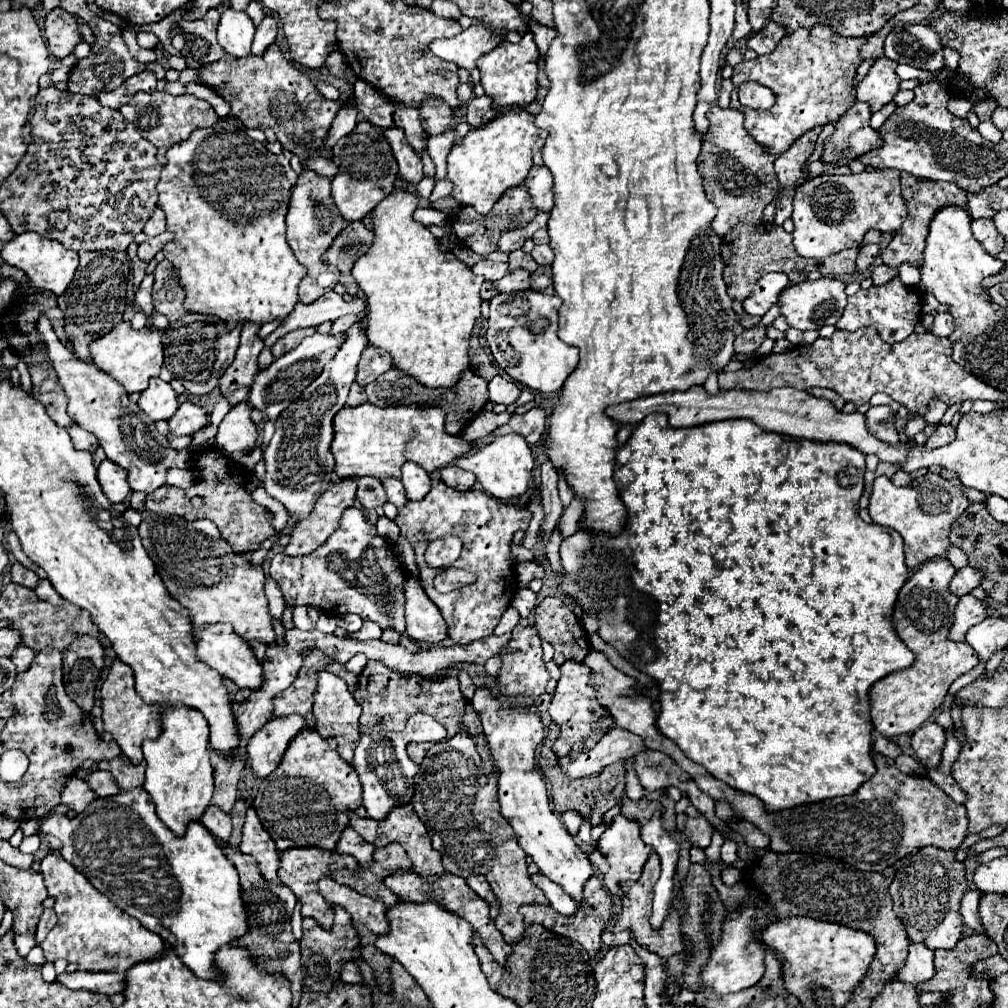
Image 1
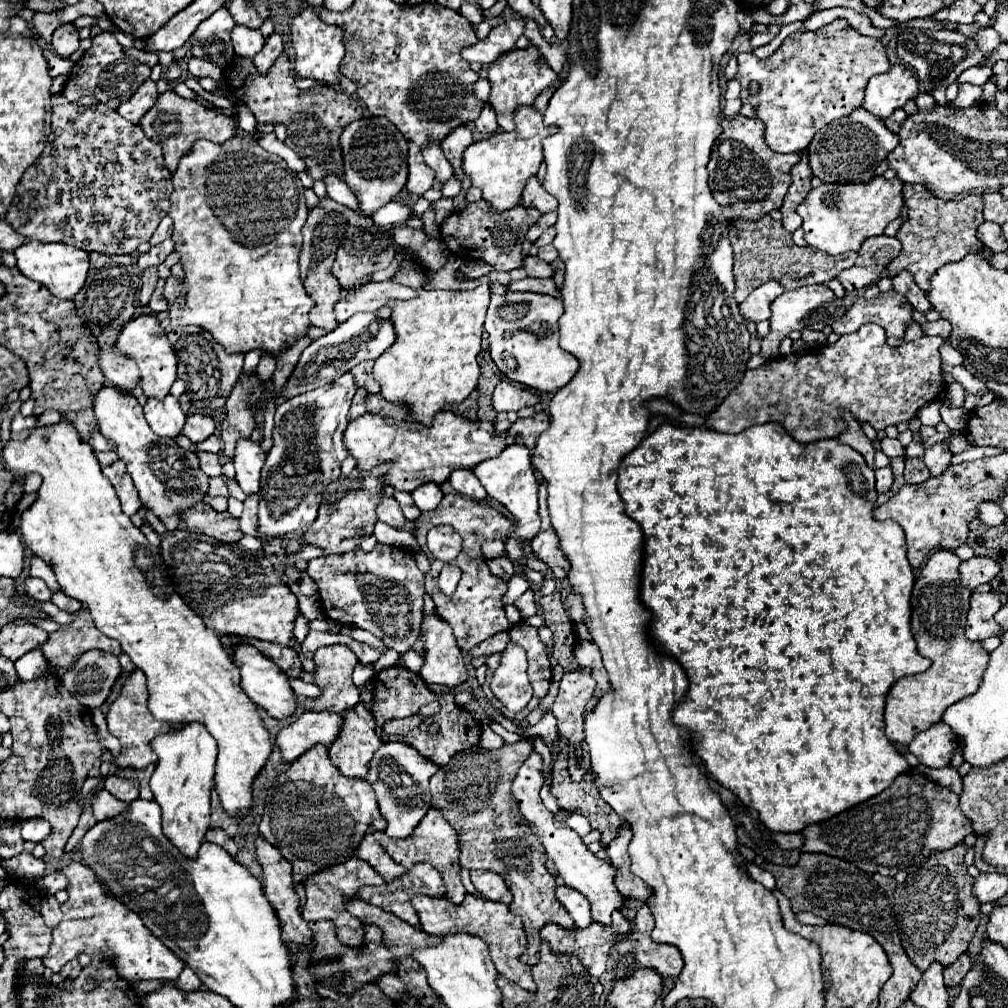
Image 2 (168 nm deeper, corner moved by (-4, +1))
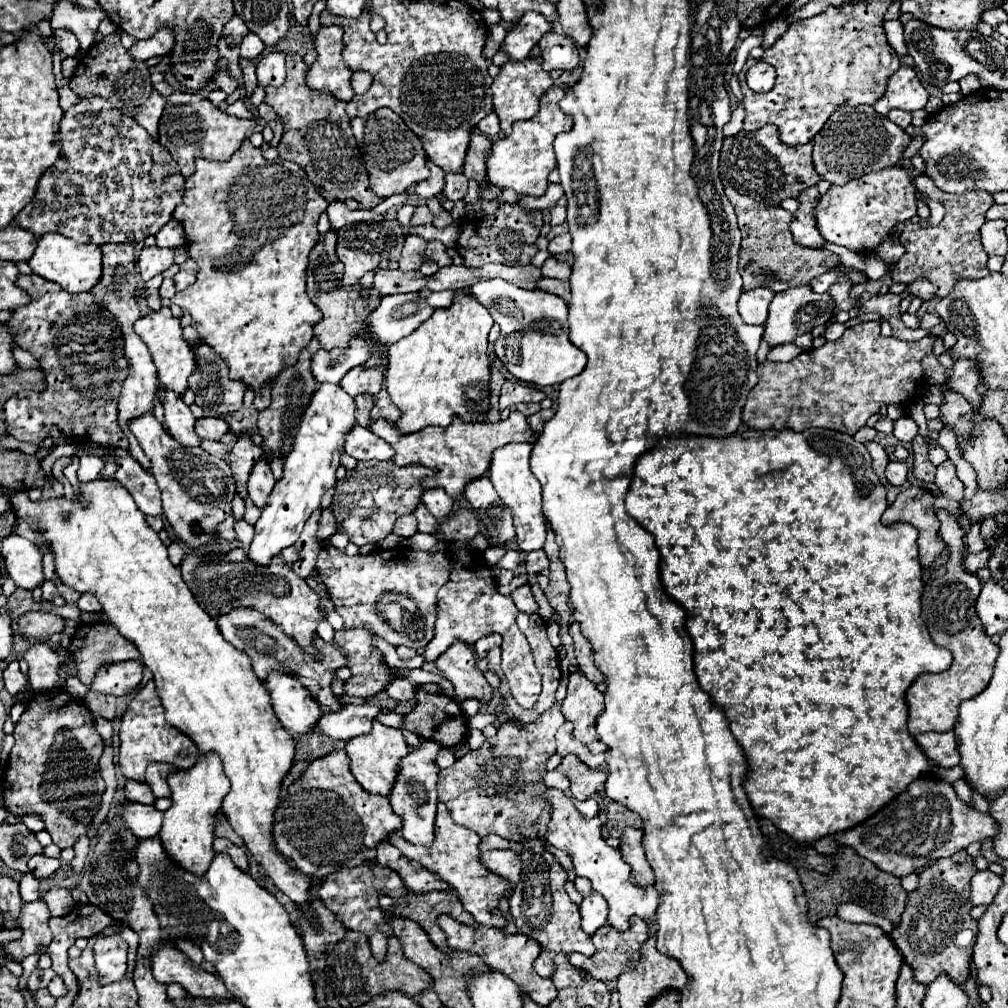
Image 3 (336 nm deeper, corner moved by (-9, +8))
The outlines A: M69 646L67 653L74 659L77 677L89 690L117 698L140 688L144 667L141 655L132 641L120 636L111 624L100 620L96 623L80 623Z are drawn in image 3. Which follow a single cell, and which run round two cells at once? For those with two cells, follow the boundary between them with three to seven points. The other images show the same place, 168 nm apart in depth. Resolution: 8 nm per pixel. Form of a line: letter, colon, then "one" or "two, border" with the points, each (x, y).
A: two, border (140, 660), (128, 659), (103, 664), (94, 673), (88, 685)

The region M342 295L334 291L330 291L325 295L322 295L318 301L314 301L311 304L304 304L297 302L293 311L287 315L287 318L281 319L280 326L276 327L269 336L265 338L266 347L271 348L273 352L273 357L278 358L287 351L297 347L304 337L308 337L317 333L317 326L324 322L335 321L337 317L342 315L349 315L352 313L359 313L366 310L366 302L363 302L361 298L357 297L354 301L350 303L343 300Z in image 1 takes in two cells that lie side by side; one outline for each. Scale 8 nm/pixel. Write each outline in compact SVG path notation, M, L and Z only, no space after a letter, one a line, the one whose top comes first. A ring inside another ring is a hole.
M330 291L311 304L297 302L287 318L281 319L280 326L276 327L265 338L266 347L273 348L279 338L284 337L291 331L311 326L317 328L318 325L327 321L335 321L337 317L342 315L357 314L366 310L366 302L363 302L361 298L357 297L349 303L344 301L341 296L334 291Z
M311 326L287 333L284 337L279 338L275 345L273 345L273 348L271 348L273 357L281 357L283 354L287 353L287 351L297 347L304 337L314 335L317 332L316 327Z

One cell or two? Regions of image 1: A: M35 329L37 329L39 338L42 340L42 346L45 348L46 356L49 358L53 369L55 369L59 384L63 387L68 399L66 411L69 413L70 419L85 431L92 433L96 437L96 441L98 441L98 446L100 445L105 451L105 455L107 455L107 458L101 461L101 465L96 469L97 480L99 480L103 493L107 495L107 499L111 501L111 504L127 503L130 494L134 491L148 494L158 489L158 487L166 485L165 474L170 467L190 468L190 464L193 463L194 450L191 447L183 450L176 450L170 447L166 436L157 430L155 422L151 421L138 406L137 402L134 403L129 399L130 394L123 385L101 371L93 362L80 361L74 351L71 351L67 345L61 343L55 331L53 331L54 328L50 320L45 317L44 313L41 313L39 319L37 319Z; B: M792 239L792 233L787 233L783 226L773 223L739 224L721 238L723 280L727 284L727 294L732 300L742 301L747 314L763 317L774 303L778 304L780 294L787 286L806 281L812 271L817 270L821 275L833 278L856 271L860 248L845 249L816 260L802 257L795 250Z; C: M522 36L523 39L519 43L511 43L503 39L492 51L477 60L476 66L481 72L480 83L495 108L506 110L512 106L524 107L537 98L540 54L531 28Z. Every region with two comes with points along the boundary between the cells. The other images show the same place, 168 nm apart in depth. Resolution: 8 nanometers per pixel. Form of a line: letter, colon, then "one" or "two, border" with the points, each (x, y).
A: two, border (106, 459), (109, 458), (127, 471), (127, 483), (132, 491)
B: two, border (790, 283), (788, 277), (782, 271), (765, 272), (742, 301)
C: one

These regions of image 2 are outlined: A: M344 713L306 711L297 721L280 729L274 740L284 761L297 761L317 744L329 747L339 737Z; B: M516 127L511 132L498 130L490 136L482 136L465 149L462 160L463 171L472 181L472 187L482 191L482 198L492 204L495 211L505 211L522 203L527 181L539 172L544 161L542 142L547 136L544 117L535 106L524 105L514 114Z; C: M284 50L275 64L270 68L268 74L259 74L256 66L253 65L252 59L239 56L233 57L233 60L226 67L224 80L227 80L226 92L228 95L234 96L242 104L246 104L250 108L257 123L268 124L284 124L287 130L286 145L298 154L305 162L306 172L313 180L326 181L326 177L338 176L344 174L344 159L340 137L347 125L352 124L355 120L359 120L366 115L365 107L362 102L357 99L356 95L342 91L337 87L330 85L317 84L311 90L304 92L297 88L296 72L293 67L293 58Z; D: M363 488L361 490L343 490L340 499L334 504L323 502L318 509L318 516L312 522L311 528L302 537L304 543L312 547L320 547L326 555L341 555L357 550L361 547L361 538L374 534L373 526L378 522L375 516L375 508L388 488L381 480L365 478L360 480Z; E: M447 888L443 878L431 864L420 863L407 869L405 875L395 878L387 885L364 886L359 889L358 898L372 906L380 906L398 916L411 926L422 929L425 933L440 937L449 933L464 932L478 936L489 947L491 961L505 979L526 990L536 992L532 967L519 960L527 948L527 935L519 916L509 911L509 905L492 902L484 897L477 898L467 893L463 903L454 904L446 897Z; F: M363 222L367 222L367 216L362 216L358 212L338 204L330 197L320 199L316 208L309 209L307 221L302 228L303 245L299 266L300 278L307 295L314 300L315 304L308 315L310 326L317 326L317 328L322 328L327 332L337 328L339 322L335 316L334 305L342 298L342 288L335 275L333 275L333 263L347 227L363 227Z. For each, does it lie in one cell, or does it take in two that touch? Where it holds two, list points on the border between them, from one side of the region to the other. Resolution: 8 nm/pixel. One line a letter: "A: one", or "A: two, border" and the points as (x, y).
A: one
B: one
C: one
D: one
E: two, border (445, 897), (418, 894), (411, 899), (411, 903), (418, 915), (420, 928)
F: one

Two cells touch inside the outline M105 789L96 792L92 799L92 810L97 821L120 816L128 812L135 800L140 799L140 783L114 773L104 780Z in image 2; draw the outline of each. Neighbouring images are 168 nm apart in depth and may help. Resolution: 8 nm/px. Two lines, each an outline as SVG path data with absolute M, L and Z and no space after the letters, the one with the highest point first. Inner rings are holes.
M112 773L104 780L104 786L104 790L129 805L140 799L140 783L138 780L123 778Z
M104 789L96 792L92 799L92 810L97 821L105 821L110 817L120 816L120 814L128 812L129 806Z

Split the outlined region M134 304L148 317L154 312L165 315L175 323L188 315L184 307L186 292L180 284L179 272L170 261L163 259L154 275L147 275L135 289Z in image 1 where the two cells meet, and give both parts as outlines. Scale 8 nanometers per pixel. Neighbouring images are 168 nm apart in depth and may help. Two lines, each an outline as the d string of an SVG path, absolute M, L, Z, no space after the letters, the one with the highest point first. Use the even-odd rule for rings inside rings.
M163 259L157 265L152 285L152 304L154 312L165 315L169 323L175 323L188 315L184 307L186 292L180 284L179 272L170 261Z
M147 275L143 281L140 282L139 288L135 289L134 304L145 313L148 317L154 313L154 307L152 304L152 285L154 283L154 275Z

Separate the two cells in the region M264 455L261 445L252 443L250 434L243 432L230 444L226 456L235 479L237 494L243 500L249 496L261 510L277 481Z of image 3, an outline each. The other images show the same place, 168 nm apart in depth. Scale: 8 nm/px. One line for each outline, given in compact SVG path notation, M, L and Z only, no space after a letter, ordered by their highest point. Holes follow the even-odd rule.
M249 433L238 434L235 441L230 444L226 460L229 462L233 479L235 479L237 494L243 500L247 497L247 483L253 462L264 455L261 445L252 443Z
M266 457L257 458L253 462L247 483L247 496L250 497L256 507L261 510L264 508L265 501L269 493L272 492L276 481L270 470L268 459Z

